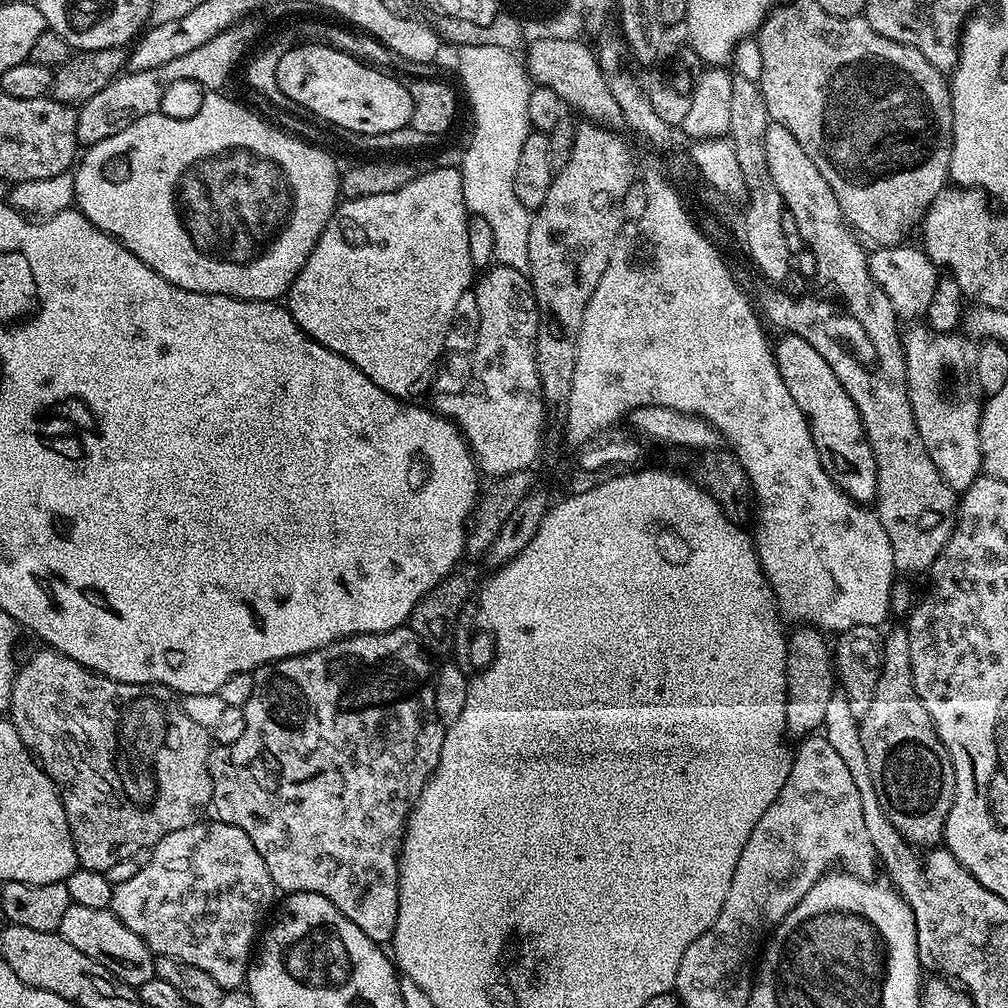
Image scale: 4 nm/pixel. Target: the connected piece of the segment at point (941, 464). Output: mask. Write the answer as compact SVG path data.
M920 322L913 323L912 328L903 333L904 365L907 368L907 394L911 402L911 410L915 416L919 436L926 446L936 469L944 480L957 492L968 488L970 482L976 480L981 473L981 440L980 416L972 416L972 412L960 412L960 408L948 408L939 400L938 345L932 344L931 327L923 328Z

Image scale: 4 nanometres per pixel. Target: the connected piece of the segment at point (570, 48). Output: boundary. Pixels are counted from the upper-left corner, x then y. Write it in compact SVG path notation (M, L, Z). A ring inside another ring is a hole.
M544 36L529 48L528 58L526 56L524 60L526 70L535 85L554 90L567 107L572 109L573 106L585 115L585 119L613 130L619 129L626 122L621 107L610 92L607 76L596 60L595 51L583 42L581 39L564 40Z

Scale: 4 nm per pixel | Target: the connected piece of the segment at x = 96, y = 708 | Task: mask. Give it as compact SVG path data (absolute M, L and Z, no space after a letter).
M47 646L37 647L37 652L23 665L17 667L16 675L12 677L12 689L6 709L12 725L18 730L22 742L28 747L29 752L38 761L45 774L51 778L60 793L60 801L66 814L66 822L70 826L70 834L74 842L77 865L86 870L98 870L106 873L110 866L117 865L123 860L131 860L139 857L139 852L151 850L156 843L166 834L170 834L179 828L185 828L197 823L200 816L212 802L212 779L208 769L208 755L212 753L213 741L208 741L209 729L204 728L190 714L186 714L183 703L174 695L173 689L164 687L163 684L127 684L118 682L109 676L101 676L100 673L84 668L78 662L66 658L61 652L55 652Z

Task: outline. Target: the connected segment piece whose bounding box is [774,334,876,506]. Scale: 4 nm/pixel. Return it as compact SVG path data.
M791 334L779 338L781 340L774 344L778 374L782 374L786 390L790 390L790 398L794 398L798 410L808 420L822 466L851 500L865 506L871 505L876 499L876 463L870 442L864 436L864 424L850 394L846 394L826 358L822 358L822 354L818 354L806 338Z

